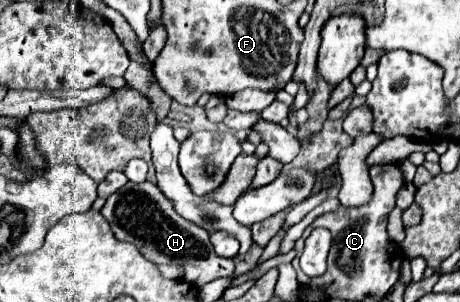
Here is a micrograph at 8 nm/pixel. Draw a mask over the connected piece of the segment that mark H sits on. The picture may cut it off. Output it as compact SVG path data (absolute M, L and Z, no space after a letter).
M128 182L124 188L116 190L100 210L100 214L108 220L114 236L122 242L134 244L146 260L154 264L178 264L184 268L184 280L202 286L216 278L230 276L234 272L232 258L220 258L214 254L214 248L208 240L208 232L196 224L188 224L188 220L180 218L172 208L170 200L164 198L158 186L150 182Z

